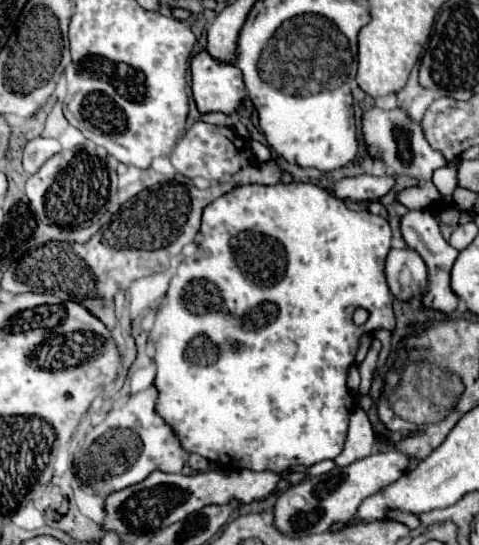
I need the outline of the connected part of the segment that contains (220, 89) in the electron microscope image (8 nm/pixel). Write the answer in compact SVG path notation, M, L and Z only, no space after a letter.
M206 51L198 53L192 63L192 95L200 113L232 115L244 99L244 81L236 65L218 63Z

